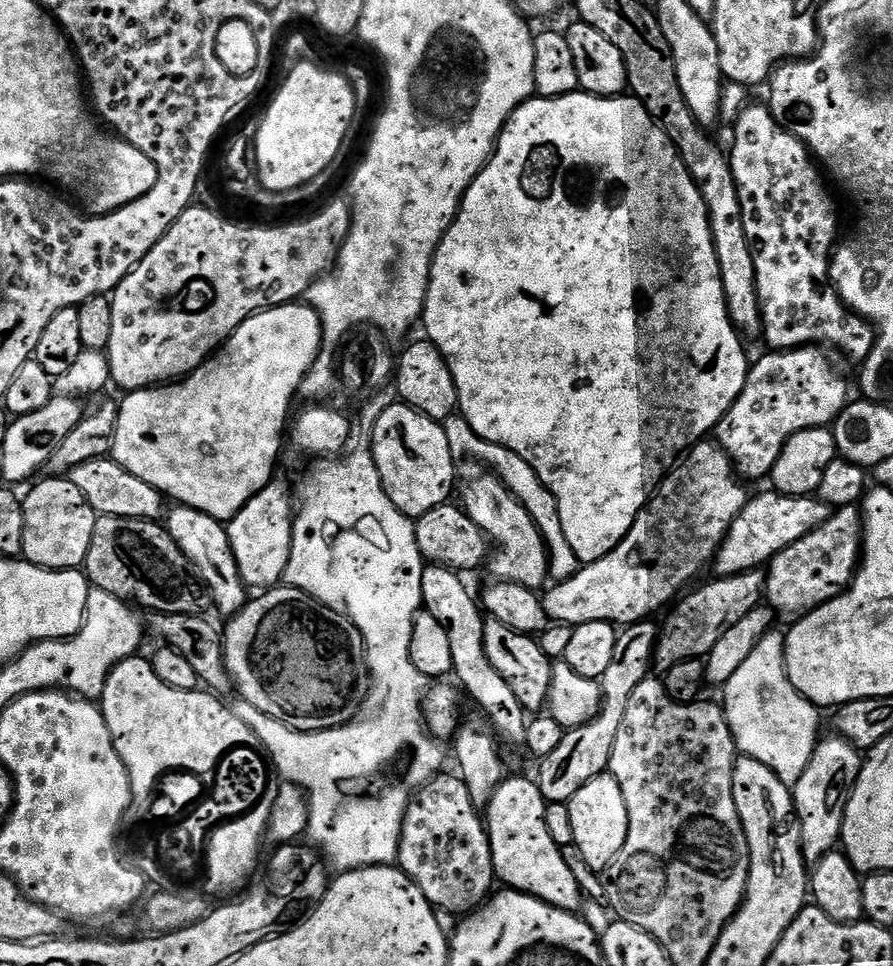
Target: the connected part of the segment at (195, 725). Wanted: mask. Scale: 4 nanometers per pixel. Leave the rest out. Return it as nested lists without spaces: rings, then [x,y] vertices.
[[[137,654],[124,660],[106,678],[104,695],[98,704],[106,718],[114,750],[128,767],[132,798],[144,801],[152,780],[160,768],[196,768],[207,772],[215,764],[218,754],[228,752],[228,746],[238,742],[254,744],[254,730],[238,718],[231,707],[223,704],[207,690],[187,692],[174,690],[162,682],[152,669],[151,659]]]

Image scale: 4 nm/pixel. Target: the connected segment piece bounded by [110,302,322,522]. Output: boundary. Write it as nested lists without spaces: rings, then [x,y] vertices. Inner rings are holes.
[[[293,302],[283,304],[277,308],[268,308],[264,312],[256,312],[250,318],[246,318],[246,322],[242,322],[242,326],[238,326],[238,330],[234,330],[231,338],[226,340],[215,354],[209,356],[190,375],[163,386],[143,388],[137,392],[127,393],[123,397],[125,400],[119,401],[120,413],[118,414],[118,426],[116,427],[110,453],[111,459],[122,465],[126,470],[130,470],[130,474],[134,474],[134,478],[142,478],[142,482],[150,482],[150,486],[157,488],[169,501],[185,508],[202,510],[221,522],[231,520],[233,516],[238,515],[243,510],[246,502],[250,502],[250,498],[257,496],[264,487],[272,483],[274,479],[272,471],[275,470],[276,459],[280,456],[280,439],[283,436],[285,439],[286,429],[290,424],[288,411],[292,408],[292,399],[297,399],[300,383],[304,381],[304,376],[311,370],[312,363],[316,361],[321,351],[320,319],[316,311],[308,307],[307,303]]]

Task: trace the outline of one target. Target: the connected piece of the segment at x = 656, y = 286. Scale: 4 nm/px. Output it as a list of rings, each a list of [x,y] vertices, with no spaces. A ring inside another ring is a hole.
[[[577,90],[568,96],[533,98],[527,100],[522,106],[518,106],[518,110],[514,110],[514,114],[500,132],[500,137],[496,139],[496,150],[489,158],[488,165],[476,175],[474,182],[466,190],[464,201],[460,204],[460,213],[456,215],[456,221],[450,225],[442,242],[436,245],[428,279],[428,293],[424,303],[423,324],[425,330],[428,331],[425,332],[427,339],[432,341],[432,345],[439,350],[442,358],[446,358],[446,366],[450,366],[450,374],[454,378],[454,386],[458,394],[459,415],[466,418],[466,422],[474,430],[474,434],[480,436],[480,439],[494,442],[506,450],[514,450],[514,454],[523,458],[534,470],[534,474],[538,474],[538,478],[544,483],[546,490],[550,490],[550,494],[554,494],[554,502],[558,502],[558,518],[562,518],[562,531],[566,533],[566,542],[570,542],[570,550],[574,550],[574,554],[584,564],[593,564],[596,560],[606,558],[606,554],[613,552],[622,542],[622,538],[626,538],[626,534],[630,534],[637,514],[647,506],[650,499],[648,483],[652,483],[652,486],[659,485],[673,465],[677,463],[681,454],[687,453],[693,446],[701,443],[707,437],[704,436],[707,432],[709,435],[720,425],[720,419],[730,410],[730,406],[734,406],[738,394],[742,394],[750,367],[750,359],[748,360],[747,354],[744,353],[745,341],[736,331],[736,327],[732,325],[732,320],[728,316],[706,202],[702,198],[698,186],[690,178],[686,166],[681,162],[675,146],[668,140],[668,136],[660,129],[659,124],[653,120],[652,115],[631,94],[592,96],[589,92]]]

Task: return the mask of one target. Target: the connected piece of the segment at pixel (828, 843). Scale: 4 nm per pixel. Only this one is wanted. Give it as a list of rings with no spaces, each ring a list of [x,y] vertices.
[[[832,734],[829,740],[821,739],[817,743],[814,754],[798,782],[794,785],[794,803],[796,818],[800,825],[800,849],[804,852],[805,861],[815,866],[827,852],[833,851],[841,843],[844,830],[844,815],[850,794],[858,782],[860,765],[862,763],[861,749],[856,748],[839,734]]]

